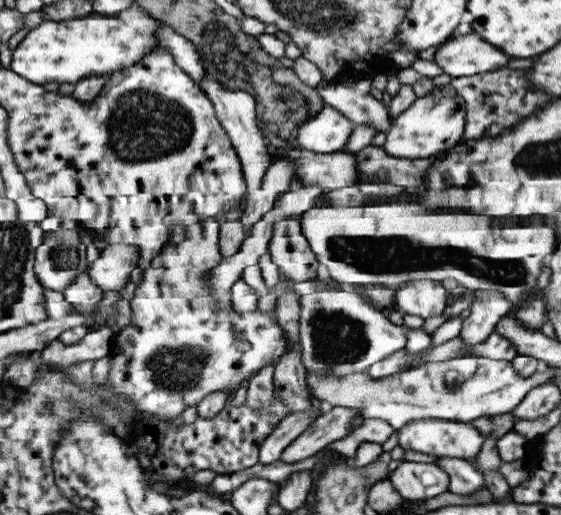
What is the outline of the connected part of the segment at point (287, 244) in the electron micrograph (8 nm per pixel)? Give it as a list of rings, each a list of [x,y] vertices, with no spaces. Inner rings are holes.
[[[284,219],[274,225],[274,234],[269,241],[272,260],[280,267],[281,274],[294,282],[313,281],[323,275],[317,254],[311,249],[309,240],[303,235],[301,220]]]

